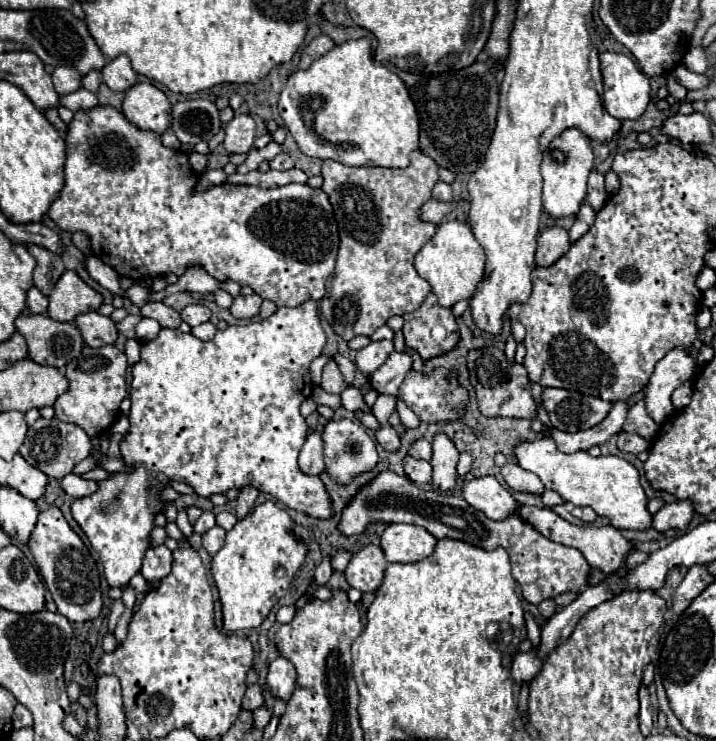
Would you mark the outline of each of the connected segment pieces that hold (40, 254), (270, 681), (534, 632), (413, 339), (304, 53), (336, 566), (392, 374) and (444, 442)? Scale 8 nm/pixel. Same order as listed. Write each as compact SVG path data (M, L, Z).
M27 246L29 254L37 260L37 266L33 270L33 284L35 288L39 288L45 296L51 294L55 282L61 278L61 274L65 272L65 266L63 266L63 260L59 254L53 254L41 246Z
M281 656L275 658L269 664L269 672L267 672L267 686L269 686L269 692L273 694L273 698L289 700L295 690L295 678L297 678L295 666Z
M525 614L527 618L527 638L531 640L531 644L533 644L533 648L537 648L539 644L541 644L541 628L535 624L535 620L533 620L533 616L531 614Z
M431 292L419 310L405 314L403 334L409 348L415 348L423 360L449 352L459 342L459 328L451 308L439 306Z
M321 34L321 36L317 36L317 38L313 38L303 50L301 50L301 60L299 60L299 68L301 70L305 70L307 66L311 66L311 62L315 60L315 58L321 58L323 54L327 54L327 50L331 50L335 44L333 44L333 40L329 38L329 36L325 36L325 34Z
M339 548L337 554L333 556L333 570L341 570L343 572L347 568L349 560L351 560L351 552L345 550L345 548Z
M393 352L387 358L387 362L371 376L371 386L379 394L395 396L405 374L411 370L411 364L413 364L413 358L409 352Z
M437 434L433 440L433 488L435 490L453 490L457 486L457 462L459 452L455 450L455 444L445 436Z

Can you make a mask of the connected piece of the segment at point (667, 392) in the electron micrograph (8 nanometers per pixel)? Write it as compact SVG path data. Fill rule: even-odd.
M671 350L655 364L655 370L645 388L645 408L657 424L663 424L675 412L671 394L685 380L691 380L695 366L695 360L685 350Z

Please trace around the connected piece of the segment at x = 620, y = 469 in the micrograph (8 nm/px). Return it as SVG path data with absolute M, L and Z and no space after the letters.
M547 436L537 438L535 442L519 444L515 448L515 456L517 456L519 466L535 472L541 478L541 482L545 484L545 488L555 490L565 502L569 500L575 506L591 506L599 516L605 516L611 522L613 528L619 528L619 530L647 530L647 528L651 528L653 514L647 510L647 496L645 496L645 490L641 488L639 472L631 462L623 460L621 456L597 456L597 458L593 458L587 452L563 454L563 452L557 450L553 440L547 438Z

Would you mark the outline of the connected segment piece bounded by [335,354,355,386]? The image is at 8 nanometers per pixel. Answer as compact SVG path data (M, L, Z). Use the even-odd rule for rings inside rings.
M335 354L335 360L337 360L337 366L339 366L339 370L341 370L343 378L345 378L345 384L351 386L353 376L355 376L355 364L351 360L347 360L345 356L341 356L341 354Z

